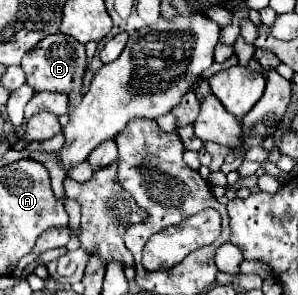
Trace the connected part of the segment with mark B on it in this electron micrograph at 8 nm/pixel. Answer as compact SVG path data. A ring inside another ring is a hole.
M56 33L44 37L34 51L24 55L22 69L26 73L26 83L34 91L56 91L56 93L74 93L80 91L84 85L84 73L86 73L86 51L84 45L76 39Z

